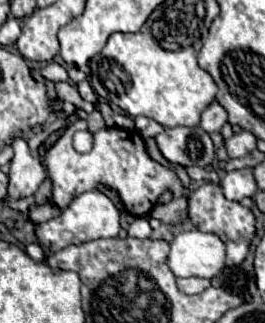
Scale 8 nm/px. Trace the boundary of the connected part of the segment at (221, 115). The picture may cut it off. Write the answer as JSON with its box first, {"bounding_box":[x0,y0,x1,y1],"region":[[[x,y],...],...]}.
{"bounding_box":[200,103,226,133],"region":[[[210,103],[204,113],[202,113],[202,121],[200,121],[200,127],[206,131],[206,133],[212,133],[212,131],[220,131],[222,125],[226,123],[226,111],[220,103]]]}

